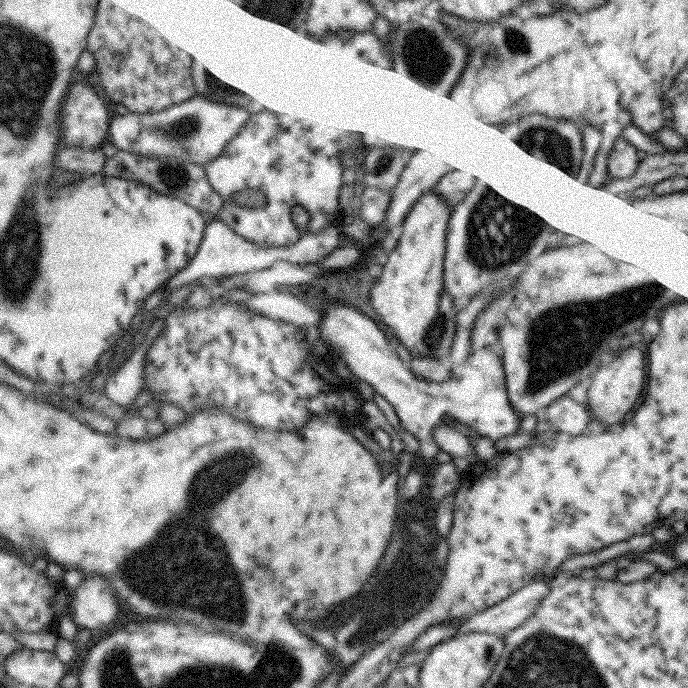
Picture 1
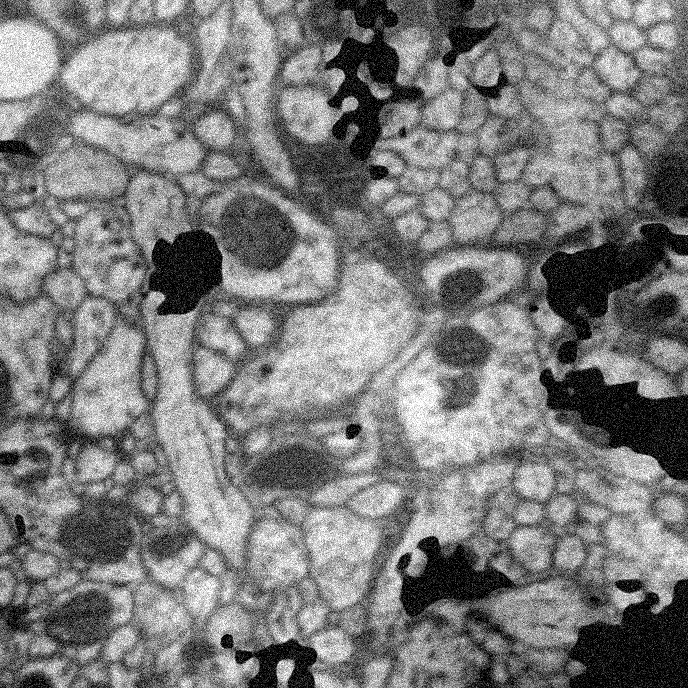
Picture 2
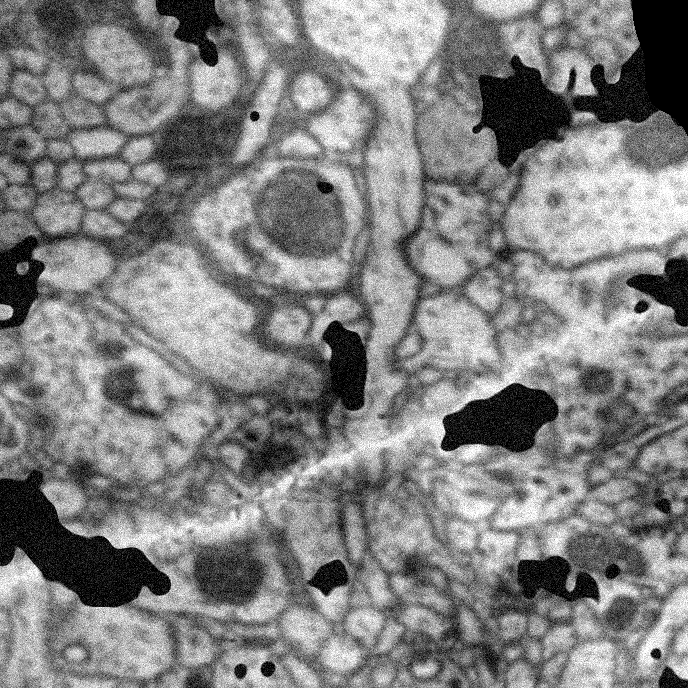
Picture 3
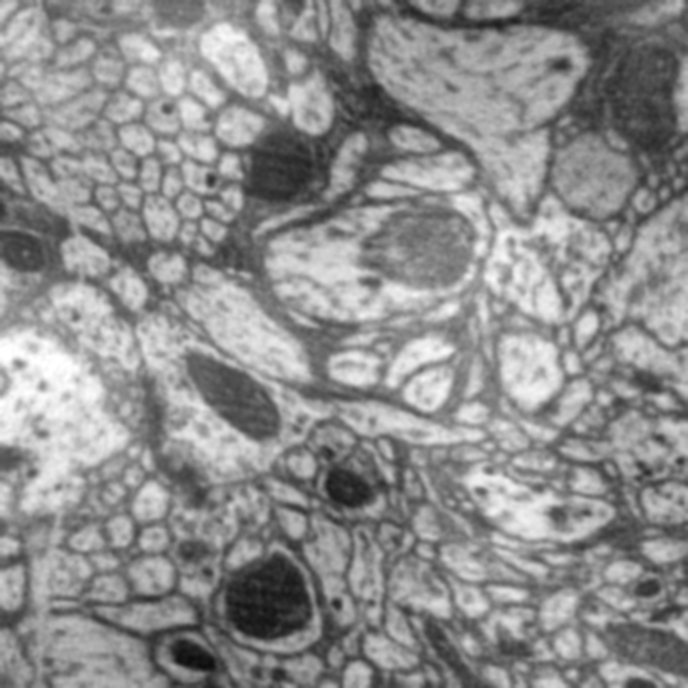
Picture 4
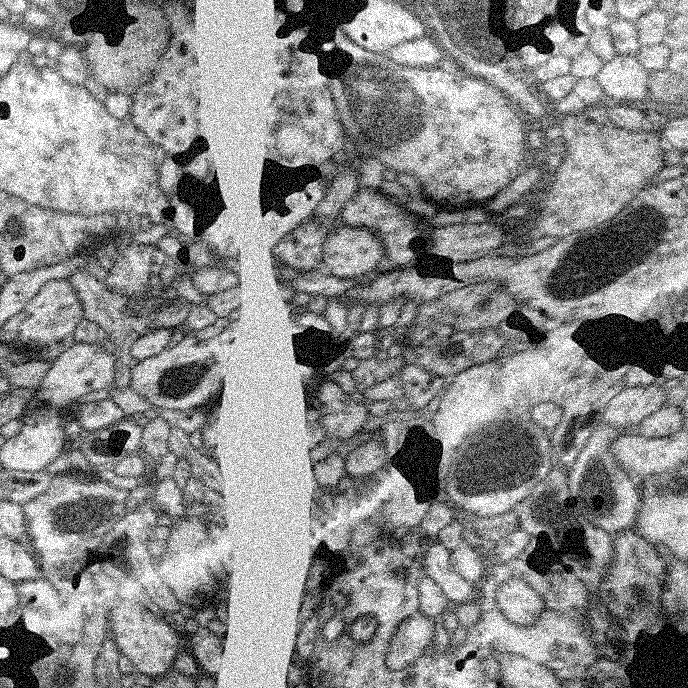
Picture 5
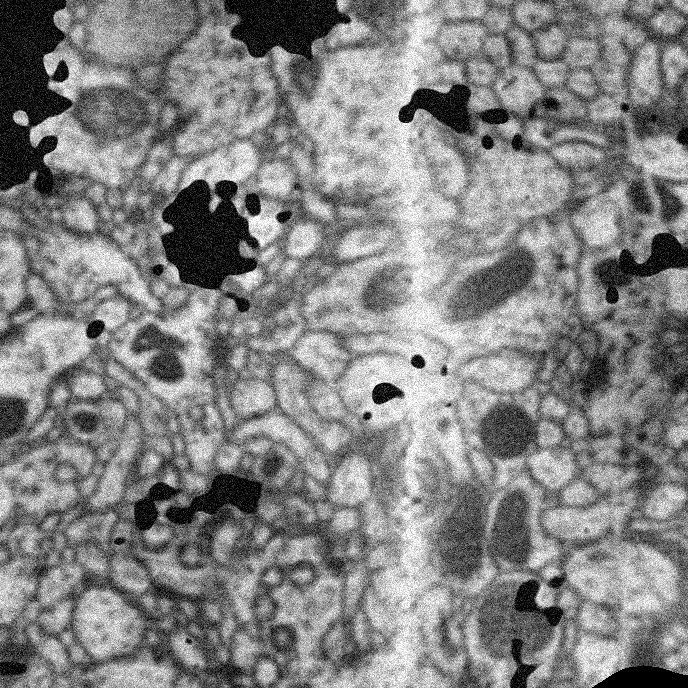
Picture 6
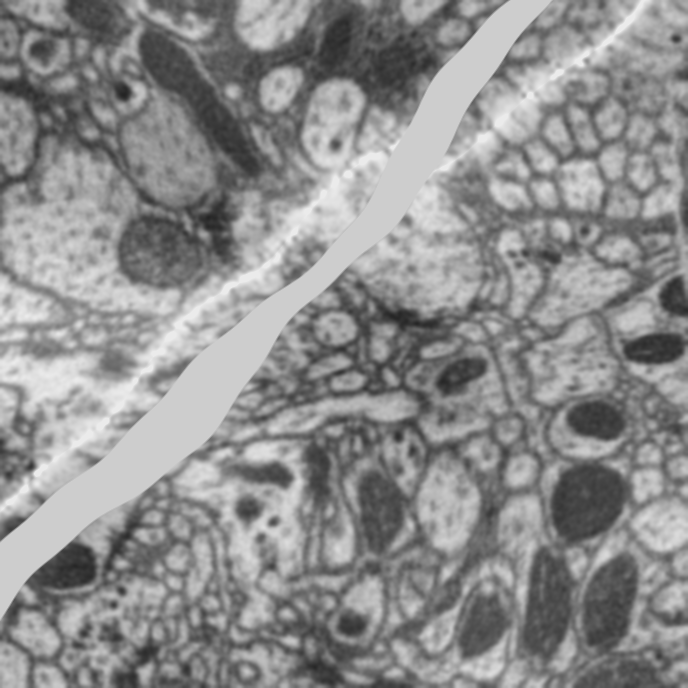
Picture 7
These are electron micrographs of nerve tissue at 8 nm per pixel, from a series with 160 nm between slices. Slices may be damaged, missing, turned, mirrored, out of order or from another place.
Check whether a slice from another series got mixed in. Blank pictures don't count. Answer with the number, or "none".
1

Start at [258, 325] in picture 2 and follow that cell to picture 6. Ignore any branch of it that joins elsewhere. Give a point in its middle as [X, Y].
[355, 244]

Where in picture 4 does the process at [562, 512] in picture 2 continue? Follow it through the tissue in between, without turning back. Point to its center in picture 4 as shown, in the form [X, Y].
[123, 532]

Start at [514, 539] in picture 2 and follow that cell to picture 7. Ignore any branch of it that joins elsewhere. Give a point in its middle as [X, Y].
[664, 525]

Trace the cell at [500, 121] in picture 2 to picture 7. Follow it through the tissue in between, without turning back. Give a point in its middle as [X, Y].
[584, 87]

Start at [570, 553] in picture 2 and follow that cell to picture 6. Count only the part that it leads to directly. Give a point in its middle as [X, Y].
[579, 492]

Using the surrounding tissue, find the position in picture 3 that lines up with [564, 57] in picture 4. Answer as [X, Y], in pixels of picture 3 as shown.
[416, 15]

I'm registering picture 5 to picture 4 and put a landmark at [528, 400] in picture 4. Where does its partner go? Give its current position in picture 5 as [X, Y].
[220, 268]

